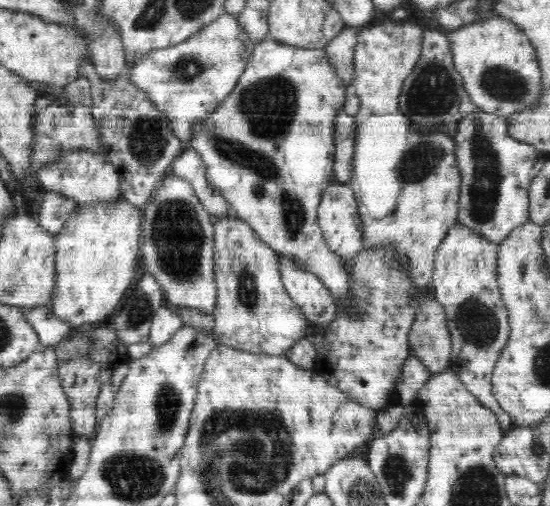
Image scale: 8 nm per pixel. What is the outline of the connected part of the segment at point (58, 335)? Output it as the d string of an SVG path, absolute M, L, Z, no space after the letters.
M49 306L23 308L25 319L33 326L39 336L41 348L53 348L74 331L69 322L57 318Z

